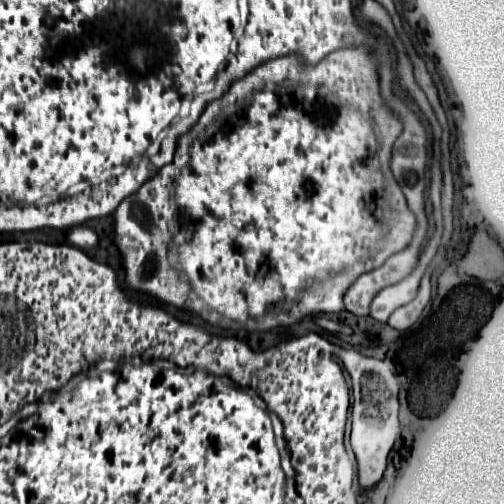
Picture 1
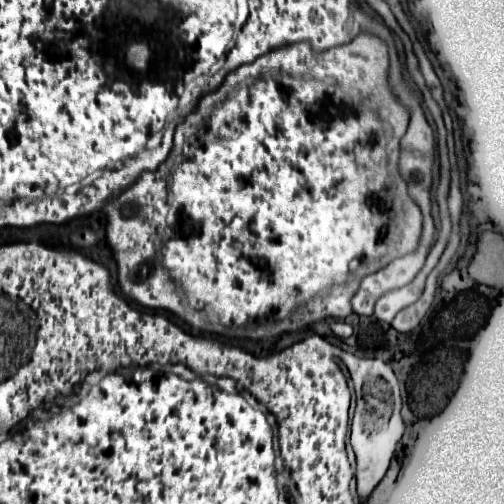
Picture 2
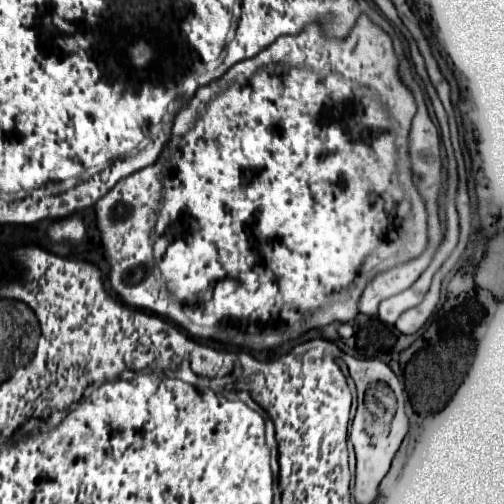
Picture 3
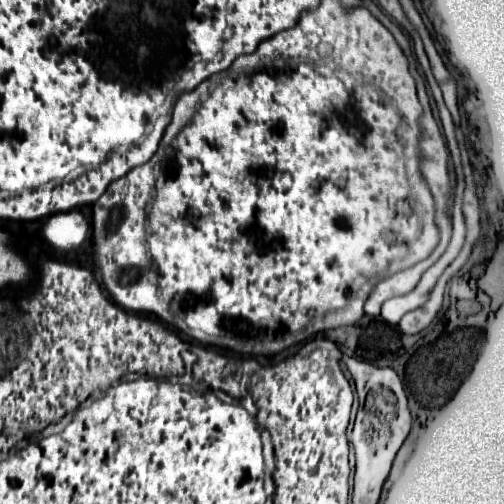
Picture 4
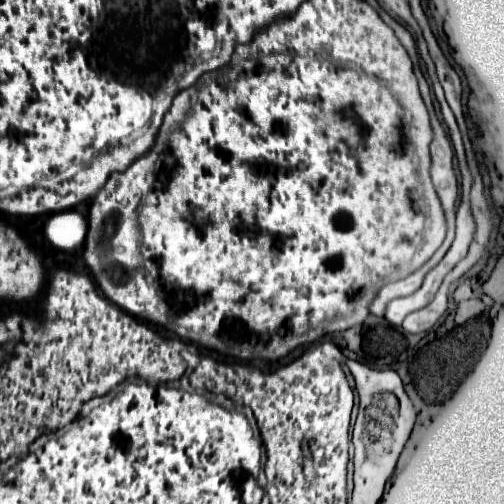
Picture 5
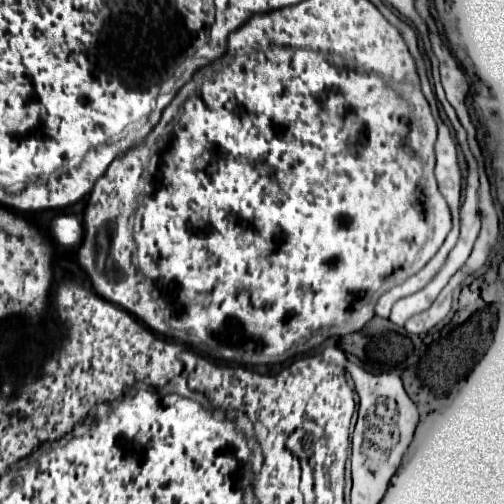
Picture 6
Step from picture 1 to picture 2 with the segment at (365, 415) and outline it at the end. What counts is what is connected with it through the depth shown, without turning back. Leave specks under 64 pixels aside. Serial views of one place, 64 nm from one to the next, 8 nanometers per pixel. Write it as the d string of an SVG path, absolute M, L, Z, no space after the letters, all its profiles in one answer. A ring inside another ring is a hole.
M340 350L340 360L348 366L348 372L356 390L356 412L350 426L350 444L354 448L356 462L358 462L358 468L356 468L358 494L366 498L384 478L390 458L394 454L396 442L404 434L404 422L400 418L400 408L402 408L400 386L390 364L382 360L358 358L342 350Z

